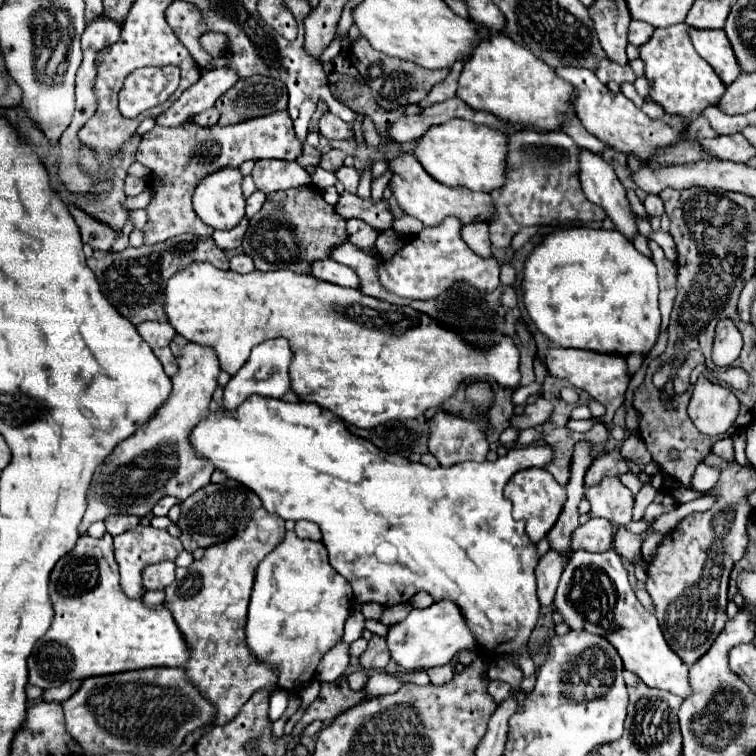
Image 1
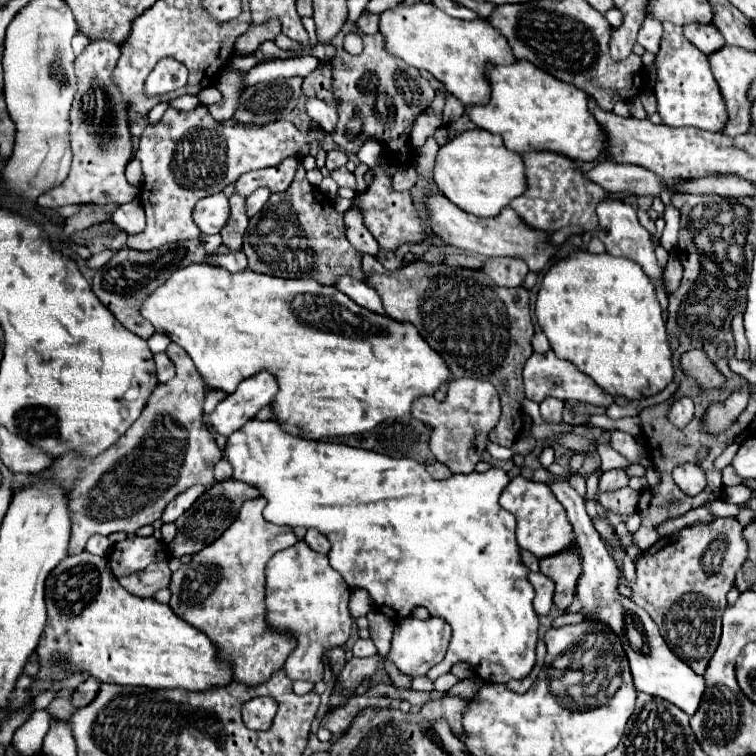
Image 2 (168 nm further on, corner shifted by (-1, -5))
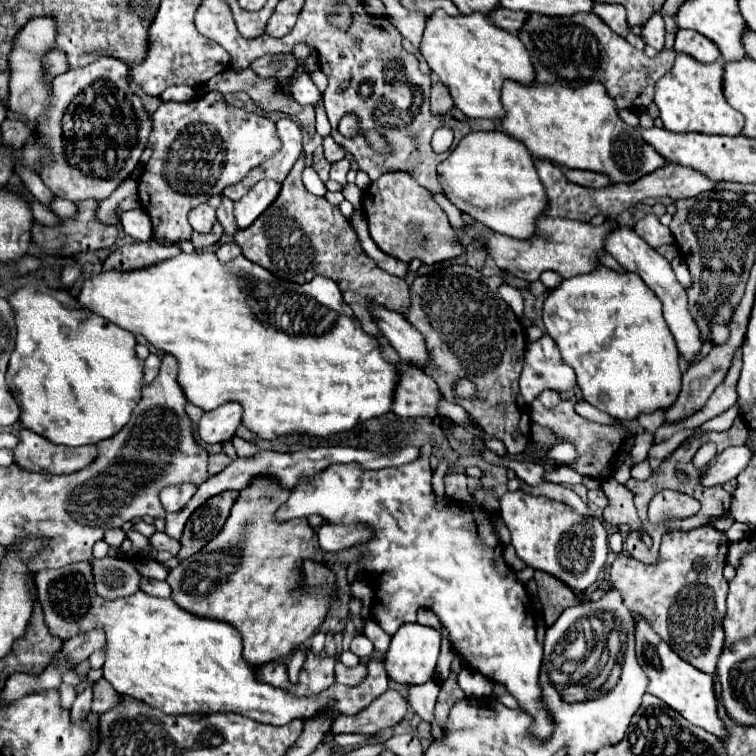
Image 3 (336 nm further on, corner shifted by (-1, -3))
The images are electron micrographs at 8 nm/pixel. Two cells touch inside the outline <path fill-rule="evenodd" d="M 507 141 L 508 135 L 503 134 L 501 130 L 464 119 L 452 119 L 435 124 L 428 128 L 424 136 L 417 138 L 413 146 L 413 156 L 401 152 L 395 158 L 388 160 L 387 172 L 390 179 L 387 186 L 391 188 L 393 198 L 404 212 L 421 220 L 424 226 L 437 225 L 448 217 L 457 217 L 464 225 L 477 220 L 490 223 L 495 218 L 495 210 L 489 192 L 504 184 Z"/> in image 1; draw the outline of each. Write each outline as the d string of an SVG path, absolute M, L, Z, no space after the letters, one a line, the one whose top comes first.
M452 119L428 128L424 136L417 138L413 154L425 172L441 184L489 193L504 184L507 141L508 135L501 130L464 119Z
M401 152L388 161L387 172L390 179L387 186L391 188L393 198L406 214L421 220L424 226L437 225L448 217L457 217L464 225L477 220L490 223L495 218L495 210L489 193L441 184L425 172L423 166L415 159L415 155L411 156L407 152Z

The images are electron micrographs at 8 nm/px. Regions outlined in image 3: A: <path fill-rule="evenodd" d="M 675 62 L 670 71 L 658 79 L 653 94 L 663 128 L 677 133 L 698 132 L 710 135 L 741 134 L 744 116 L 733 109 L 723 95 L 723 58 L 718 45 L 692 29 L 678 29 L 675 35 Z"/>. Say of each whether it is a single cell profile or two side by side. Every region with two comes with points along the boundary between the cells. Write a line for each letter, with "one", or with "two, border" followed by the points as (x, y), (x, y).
A: two, border (675, 52), (678, 50), (684, 51), (702, 62), (711, 62), (718, 57), (720, 58)

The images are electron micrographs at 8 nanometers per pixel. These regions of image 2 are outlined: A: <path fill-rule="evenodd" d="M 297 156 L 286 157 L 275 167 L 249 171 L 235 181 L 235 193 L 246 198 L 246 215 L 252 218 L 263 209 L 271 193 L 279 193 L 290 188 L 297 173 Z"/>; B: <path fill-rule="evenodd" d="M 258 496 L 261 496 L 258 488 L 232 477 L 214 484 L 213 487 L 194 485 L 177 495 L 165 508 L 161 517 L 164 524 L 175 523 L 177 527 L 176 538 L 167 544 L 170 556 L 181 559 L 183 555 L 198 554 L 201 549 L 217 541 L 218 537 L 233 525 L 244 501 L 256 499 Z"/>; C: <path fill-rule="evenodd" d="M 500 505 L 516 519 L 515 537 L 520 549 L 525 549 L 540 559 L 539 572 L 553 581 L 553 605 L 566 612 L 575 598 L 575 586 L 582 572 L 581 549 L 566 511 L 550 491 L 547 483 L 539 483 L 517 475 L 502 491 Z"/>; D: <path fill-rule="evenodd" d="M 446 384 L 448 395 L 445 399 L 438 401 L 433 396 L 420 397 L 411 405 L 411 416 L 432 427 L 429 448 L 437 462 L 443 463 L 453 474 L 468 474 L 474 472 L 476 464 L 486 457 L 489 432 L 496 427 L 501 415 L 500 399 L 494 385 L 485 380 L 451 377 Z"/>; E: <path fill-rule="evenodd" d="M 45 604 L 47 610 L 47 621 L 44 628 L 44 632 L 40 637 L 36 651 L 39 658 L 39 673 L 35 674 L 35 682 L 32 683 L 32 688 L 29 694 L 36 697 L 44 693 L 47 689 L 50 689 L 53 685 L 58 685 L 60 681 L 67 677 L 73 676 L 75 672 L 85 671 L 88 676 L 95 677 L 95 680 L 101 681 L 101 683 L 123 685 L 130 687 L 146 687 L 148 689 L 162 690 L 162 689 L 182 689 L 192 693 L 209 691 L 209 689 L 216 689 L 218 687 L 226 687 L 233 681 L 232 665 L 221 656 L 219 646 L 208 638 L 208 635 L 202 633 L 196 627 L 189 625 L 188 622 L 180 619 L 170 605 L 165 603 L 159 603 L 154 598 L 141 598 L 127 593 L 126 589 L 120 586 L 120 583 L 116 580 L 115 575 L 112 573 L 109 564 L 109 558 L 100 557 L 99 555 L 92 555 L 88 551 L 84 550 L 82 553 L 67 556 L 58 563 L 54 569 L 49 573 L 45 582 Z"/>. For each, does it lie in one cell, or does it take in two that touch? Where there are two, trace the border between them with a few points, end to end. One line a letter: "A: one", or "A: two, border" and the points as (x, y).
A: two, border (271, 192), (265, 186), (262, 186), (256, 188), (246, 198)
B: two, border (209, 488), (179, 515), (175, 522)
C: two, border (579, 554), (574, 549), (565, 549), (552, 556), (543, 557), (540, 560)
D: one
E: one

